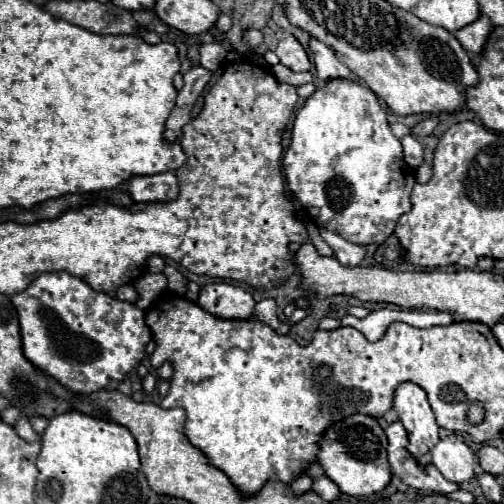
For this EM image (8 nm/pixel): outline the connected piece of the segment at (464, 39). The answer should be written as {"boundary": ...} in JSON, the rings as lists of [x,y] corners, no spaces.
{"boundary":[[[480,15],[478,21],[474,21],[472,25],[466,25],[464,29],[460,29],[456,33],[456,39],[462,43],[462,47],[468,53],[472,53],[474,57],[482,57],[490,33],[492,33],[492,23],[488,21],[488,17]]]}

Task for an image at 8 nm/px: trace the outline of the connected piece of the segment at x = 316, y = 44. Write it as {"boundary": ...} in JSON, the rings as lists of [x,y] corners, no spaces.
{"boundary":[[[310,39],[310,49],[314,53],[314,63],[316,63],[316,71],[318,77],[322,81],[330,81],[330,79],[356,79],[354,73],[336,59],[334,51],[330,47],[326,47],[322,41],[318,39]]]}

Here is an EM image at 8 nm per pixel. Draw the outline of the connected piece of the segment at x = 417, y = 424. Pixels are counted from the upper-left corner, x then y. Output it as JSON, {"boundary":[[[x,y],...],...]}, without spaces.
{"boundary":[[[404,381],[394,391],[394,409],[408,431],[408,451],[418,459],[420,465],[430,463],[430,447],[436,445],[438,423],[430,409],[424,389],[412,381]]]}

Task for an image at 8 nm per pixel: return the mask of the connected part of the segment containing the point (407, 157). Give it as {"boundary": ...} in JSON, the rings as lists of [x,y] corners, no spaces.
{"boundary":[[[406,135],[402,139],[402,147],[404,147],[404,161],[414,169],[420,167],[422,165],[422,145],[416,141],[416,137]]]}

